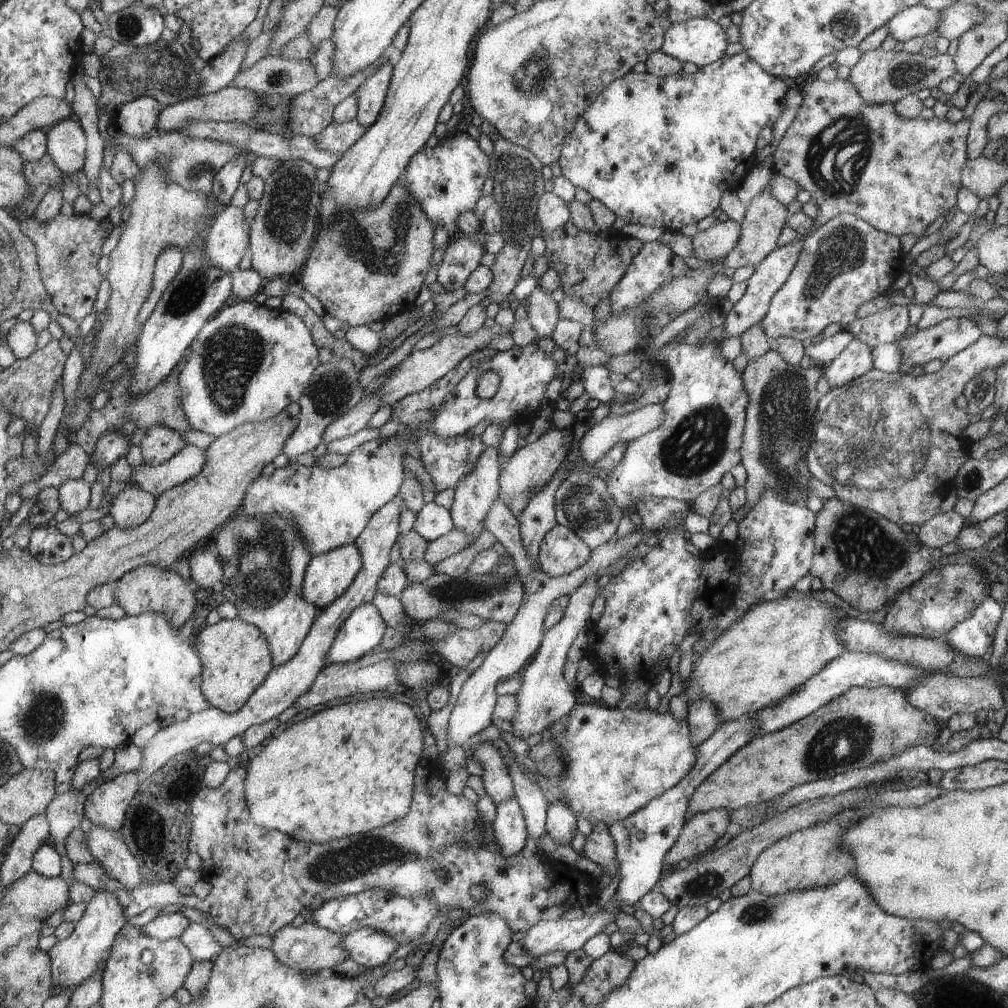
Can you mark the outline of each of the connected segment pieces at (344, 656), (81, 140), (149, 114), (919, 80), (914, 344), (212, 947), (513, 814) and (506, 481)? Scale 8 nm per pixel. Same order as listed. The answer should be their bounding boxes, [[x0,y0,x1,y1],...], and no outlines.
[[328,604,386,664],[47,119,86,176],[116,97,164,137],[848,45,956,105],[898,318,982,373],[179,921,223,962],[491,797,528,858],[499,426,573,516]]

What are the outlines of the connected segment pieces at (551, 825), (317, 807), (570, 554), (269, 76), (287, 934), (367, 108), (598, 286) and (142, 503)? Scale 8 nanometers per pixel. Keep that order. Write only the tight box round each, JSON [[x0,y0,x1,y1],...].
[[545,800,578,844],[246,698,422,845],[538,525,591,577],[231,54,319,97],[272,921,348,973],[355,61,392,128],[541,221,643,308],[108,484,157,528]]

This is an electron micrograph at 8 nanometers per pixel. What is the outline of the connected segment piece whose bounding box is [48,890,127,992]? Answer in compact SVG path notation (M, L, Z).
M100 890L87 904L84 916L75 922L76 926L72 934L67 939L58 941L53 948L48 950L52 953L52 978L54 978L56 988L60 988L60 992L68 988L76 990L80 984L90 980L90 976L100 966L102 968L106 966L116 936L127 924L123 905L114 894Z

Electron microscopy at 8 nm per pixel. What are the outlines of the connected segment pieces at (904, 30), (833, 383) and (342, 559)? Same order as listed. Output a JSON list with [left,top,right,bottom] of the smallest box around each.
[[885,5,939,43],[825,339,874,389],[304,544,362,610]]

